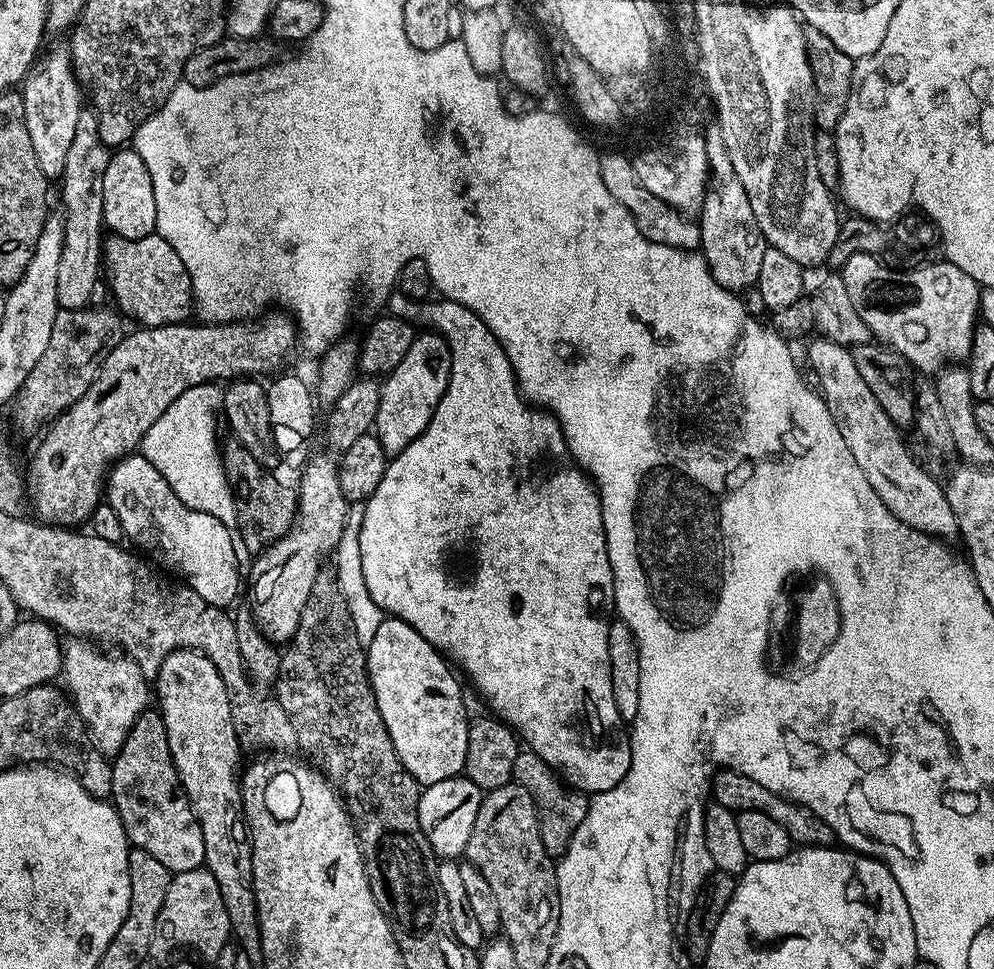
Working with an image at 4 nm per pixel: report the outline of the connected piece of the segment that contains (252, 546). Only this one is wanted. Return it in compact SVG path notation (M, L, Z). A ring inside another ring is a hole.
M234 438L223 441L220 461L224 464L224 473L232 495L236 497L234 528L238 533L239 543L243 547L245 544L252 554L259 554L274 541L281 540L292 529L292 523L296 520L297 489L287 488L278 477L271 476L268 473L271 471L265 465L259 464Z

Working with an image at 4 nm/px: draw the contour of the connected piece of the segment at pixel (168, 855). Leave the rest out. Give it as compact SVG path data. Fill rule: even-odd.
M145 710L136 719L111 766L110 803L120 815L129 845L146 850L146 854L158 858L173 874L205 867L206 842L202 842L202 826L198 826L192 803L180 785L159 711Z

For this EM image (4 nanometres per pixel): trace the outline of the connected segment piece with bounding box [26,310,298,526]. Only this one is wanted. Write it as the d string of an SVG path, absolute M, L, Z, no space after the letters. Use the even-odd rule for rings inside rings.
M268 310L263 313L259 318L249 319L247 322L237 322L235 324L206 324L203 322L185 322L183 324L162 324L156 328L141 327L140 332L128 333L121 337L119 343L115 345L108 352L106 361L103 362L99 368L98 376L94 382L91 383L90 389L86 390L86 393L82 398L78 399L65 411L61 413L50 425L50 430L39 444L32 464L26 476L28 483L28 496L31 502L34 504L34 508L37 512L35 515L45 523L50 523L54 526L76 526L80 520L87 521L97 505L101 503L102 495L104 492L104 483L112 464L117 460L125 459L135 447L136 449L141 445L144 439L146 430L150 430L150 426L154 426L154 422L158 422L158 418L162 418L162 414L178 397L185 392L188 388L193 388L199 384L207 384L209 382L223 382L231 381L233 378L256 378L261 374L259 372L272 372L276 374L281 371L280 368L284 364L284 359L292 352L292 347L295 349L298 344L298 333L296 331L296 321L292 319L291 315L284 310Z

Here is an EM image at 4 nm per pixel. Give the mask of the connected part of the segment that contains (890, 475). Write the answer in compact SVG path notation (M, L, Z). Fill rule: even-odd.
M823 338L812 342L808 348L808 364L816 375L818 391L842 438L846 438L846 446L850 446L854 462L862 466L862 474L866 474L870 486L874 486L878 498L882 498L884 505L903 524L937 540L955 541L960 535L960 527L954 518L954 510L950 508L947 491L941 481L939 484L926 469L920 468L911 450L904 445L901 429L888 417L886 410L882 410L878 398L874 398L874 390L870 390L862 374L858 374L851 347Z

